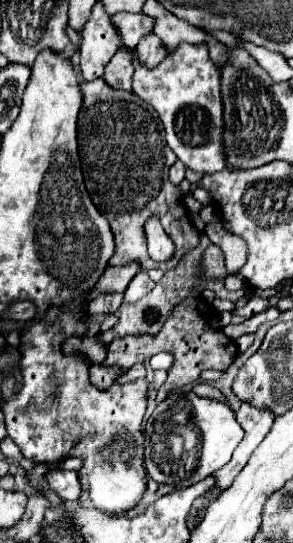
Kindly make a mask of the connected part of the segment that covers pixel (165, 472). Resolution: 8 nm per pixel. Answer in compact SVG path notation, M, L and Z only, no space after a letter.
M178 391L170 393L154 409L144 435L144 463L150 477L156 483L188 487L222 469L230 461L232 451L242 439L242 427L236 421L236 413L226 405L198 397L192 391Z

